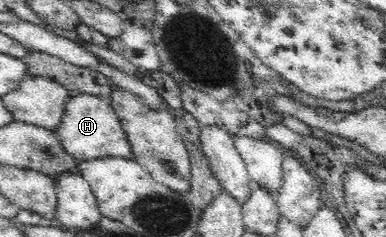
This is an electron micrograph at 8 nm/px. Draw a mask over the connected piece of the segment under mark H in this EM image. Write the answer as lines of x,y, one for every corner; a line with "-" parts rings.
71,94
66,109
54,133
63,144
63,149
79,162
99,158
123,158
134,160
131,144
127,141
122,122
110,105
110,101
91,94

